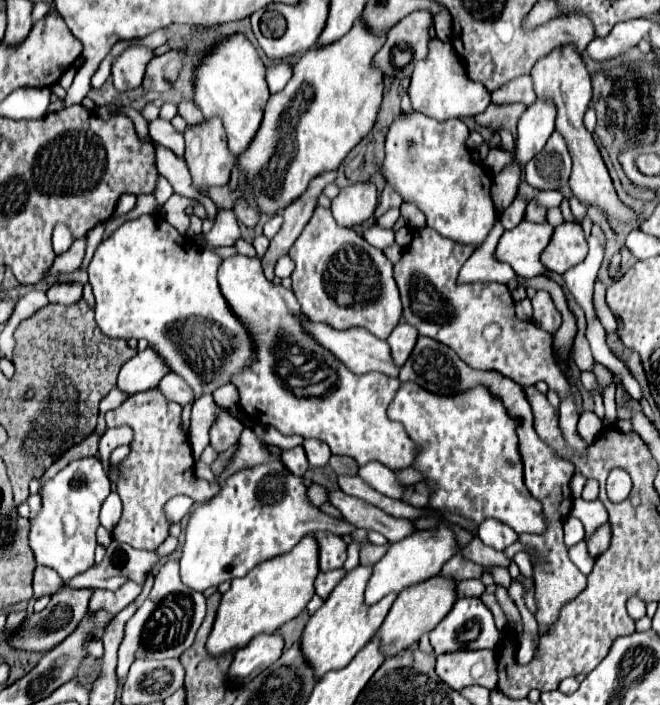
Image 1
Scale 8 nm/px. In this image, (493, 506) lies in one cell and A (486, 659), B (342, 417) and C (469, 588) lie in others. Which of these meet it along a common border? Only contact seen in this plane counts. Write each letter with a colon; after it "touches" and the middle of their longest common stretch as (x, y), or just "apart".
A: apart
B: touches (401, 424)
C: apart

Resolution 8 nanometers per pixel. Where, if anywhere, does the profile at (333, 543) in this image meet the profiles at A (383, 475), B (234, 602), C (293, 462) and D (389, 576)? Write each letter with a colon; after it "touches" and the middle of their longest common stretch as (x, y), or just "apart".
A: apart
B: touches (318, 551)
C: apart
D: apart

